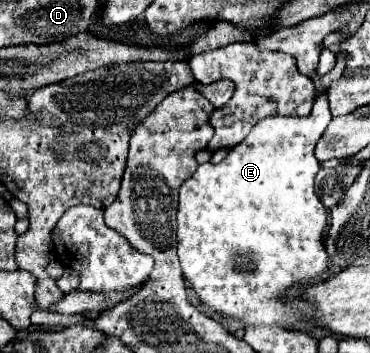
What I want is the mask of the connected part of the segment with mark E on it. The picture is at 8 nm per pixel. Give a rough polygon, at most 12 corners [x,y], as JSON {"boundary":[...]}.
{"boundary":[[332,115],[258,121],[182,183],[178,257],[212,311],[306,325]]}

